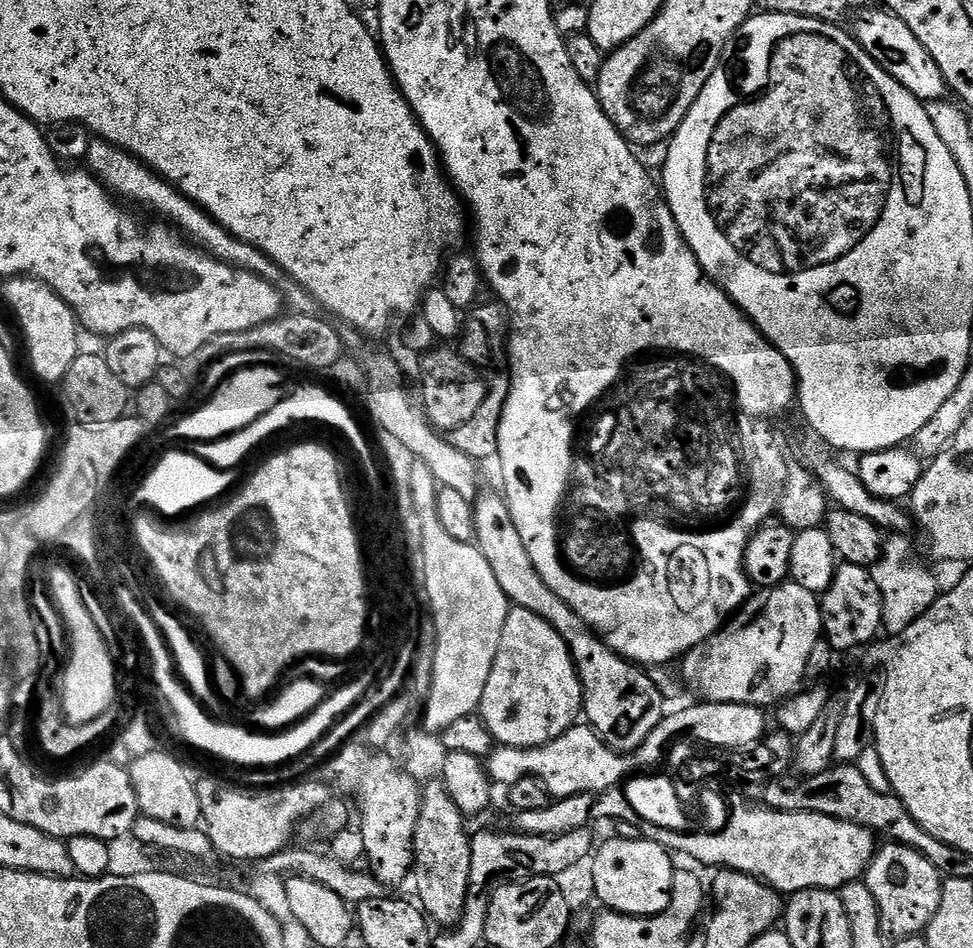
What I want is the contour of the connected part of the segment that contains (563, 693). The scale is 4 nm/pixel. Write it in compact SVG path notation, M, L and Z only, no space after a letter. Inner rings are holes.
M513 607L478 709L493 741L505 748L537 748L569 732L583 711L584 687L568 643L538 614Z

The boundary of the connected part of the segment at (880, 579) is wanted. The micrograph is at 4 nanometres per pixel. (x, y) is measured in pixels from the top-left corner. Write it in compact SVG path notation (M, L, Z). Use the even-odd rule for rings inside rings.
M889 533L885 537L883 554L878 563L871 565L871 578L882 593L883 627L890 634L906 630L936 601L939 592L929 567L912 563L912 544L905 533Z

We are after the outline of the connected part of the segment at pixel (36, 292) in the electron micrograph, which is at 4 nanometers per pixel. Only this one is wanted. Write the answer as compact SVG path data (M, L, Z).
M14 276L5 279L3 284L4 300L12 307L18 328L20 323L24 331L22 344L28 347L28 360L32 363L33 374L52 386L59 385L66 370L70 370L70 362L74 362L74 358L82 351L82 329L72 307L54 289L32 276Z

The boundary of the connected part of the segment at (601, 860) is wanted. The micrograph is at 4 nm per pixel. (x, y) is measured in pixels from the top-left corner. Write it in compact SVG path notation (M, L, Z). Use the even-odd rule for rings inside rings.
M643 838L639 840L611 839L606 841L601 848L599 845L590 860L592 888L596 891L597 898L604 903L603 907L614 912L622 912L625 916L657 916L662 910L666 910L672 897L672 873L674 871L673 857L668 849Z

